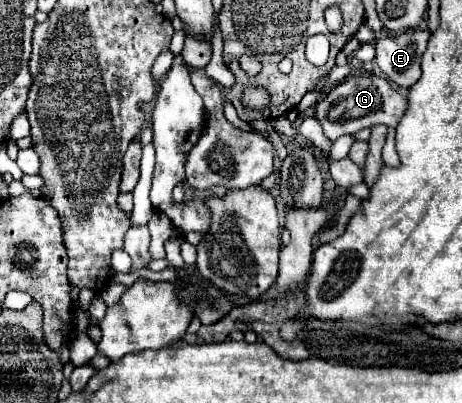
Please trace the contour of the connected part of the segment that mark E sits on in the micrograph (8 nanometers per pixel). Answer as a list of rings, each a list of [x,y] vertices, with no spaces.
[[[429,29],[407,31],[399,37],[381,37],[375,43],[375,63],[389,81],[407,89],[421,77],[421,57],[429,35]]]

